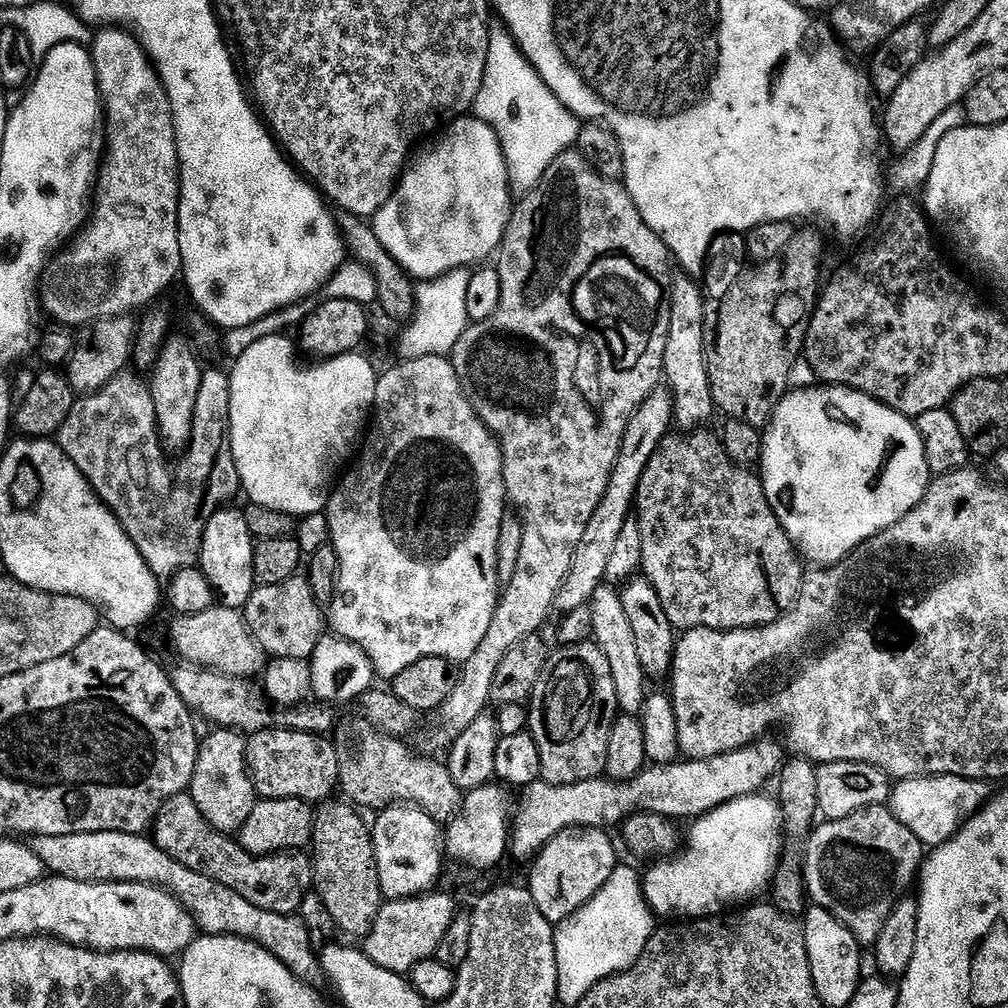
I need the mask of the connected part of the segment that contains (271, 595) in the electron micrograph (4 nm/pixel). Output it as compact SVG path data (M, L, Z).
M297 574L291 580L275 584L274 586L259 585L254 588L249 602L242 609L244 621L248 624L248 629L252 631L252 637L259 642L269 657L275 659L304 659L311 658L314 650L319 646L320 641L326 636L326 612L316 601L317 589L307 580L303 580L303 575Z

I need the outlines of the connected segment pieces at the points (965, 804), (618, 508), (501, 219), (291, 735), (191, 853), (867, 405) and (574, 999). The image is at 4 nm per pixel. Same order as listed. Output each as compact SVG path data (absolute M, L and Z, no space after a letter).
M919 776L913 780L901 780L893 787L890 811L924 844L925 849L940 848L944 843L955 836L960 830L960 825L975 816L982 805L993 795L994 789L991 783L982 780L964 780L960 776Z
M662 392L651 396L629 420L618 462L615 463L615 468L611 474L611 486L591 520L587 534L576 552L576 559L574 559L571 570L568 572L567 580L556 599L559 611L568 612L564 614L572 614L572 611L583 605L585 607L605 581L610 557L625 522L630 518L630 508L635 496L637 499L644 471L657 448L663 443L673 420L673 397L668 394L664 396Z
M461 118L440 138L416 165L413 163L405 171L400 183L396 185L395 194L370 220L373 231L386 251L409 277L420 282L436 282L448 272L472 270L483 265L483 260L491 256L493 259L499 253L504 235L508 233L508 226L514 217L514 189L512 181L508 179L508 160L496 131L479 118Z
M273 726L247 737L248 770L256 783L257 797L266 800L278 798L298 798L309 802L324 802L338 784L333 771L334 756L328 753L319 735L310 732L293 732L291 728Z
M185 794L170 798L156 815L154 825L156 844L170 858L177 860L182 866L234 890L234 894L242 894L246 902L254 902L262 910L270 910L274 914L291 916L299 913L300 903L307 892L314 888L312 860L304 857L300 850L277 852L275 856L255 856L241 846L239 839L227 832L219 832L198 810L191 795Z
M815 386L816 388L800 388L789 391L787 396L780 400L776 408L772 422L763 433L763 459L762 479L764 481L764 493L774 510L774 514L780 520L780 525L786 530L786 534L796 545L801 557L805 561L813 560L816 566L831 566L842 564L861 544L872 540L880 532L894 526L900 520L918 507L928 492L930 473L928 470L928 459L924 443L920 437L915 423L901 412L895 412L879 400L868 396L865 392L855 392L853 388L837 388L835 386Z
M618 866L614 874L602 886L584 908L580 908L571 920L564 921L555 929L556 957L558 958L559 1003L579 1005L581 998L604 979L629 967L630 960L624 956L612 956L608 948L603 948L604 940L600 935L608 936L617 928L620 932L637 932L641 941L650 939L654 931L654 913L644 896L641 873L632 868Z

